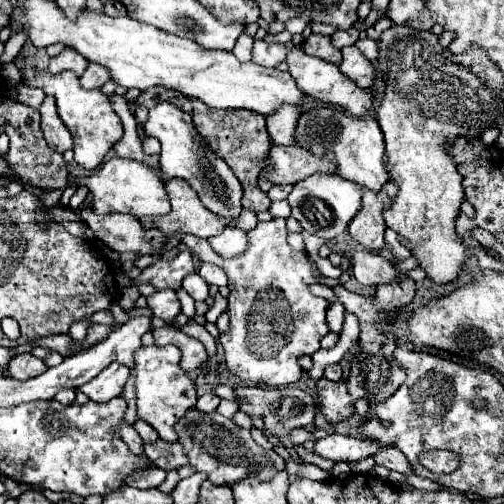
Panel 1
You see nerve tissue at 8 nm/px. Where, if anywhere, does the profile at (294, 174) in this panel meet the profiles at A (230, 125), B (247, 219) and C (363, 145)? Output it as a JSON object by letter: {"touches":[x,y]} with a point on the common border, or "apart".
{"A":{"touches":[266,159]},"B":"apart","C":{"touches":[320,155]}}

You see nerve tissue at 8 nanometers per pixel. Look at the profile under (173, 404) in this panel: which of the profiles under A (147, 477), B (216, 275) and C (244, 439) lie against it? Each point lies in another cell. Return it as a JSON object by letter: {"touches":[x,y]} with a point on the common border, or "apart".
{"A":"apart","B":"apart","C":{"touches":[179,420]}}

